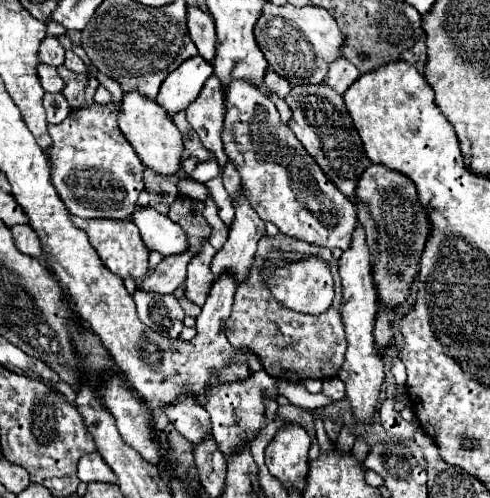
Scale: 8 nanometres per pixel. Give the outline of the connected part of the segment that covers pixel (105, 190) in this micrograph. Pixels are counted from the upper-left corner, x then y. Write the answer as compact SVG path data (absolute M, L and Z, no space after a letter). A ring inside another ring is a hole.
M92 104L84 110L72 110L62 124L50 124L52 138L46 150L52 168L52 184L56 186L68 212L80 218L128 218L140 190L144 188L144 166L132 144L122 136L118 122L118 104Z

